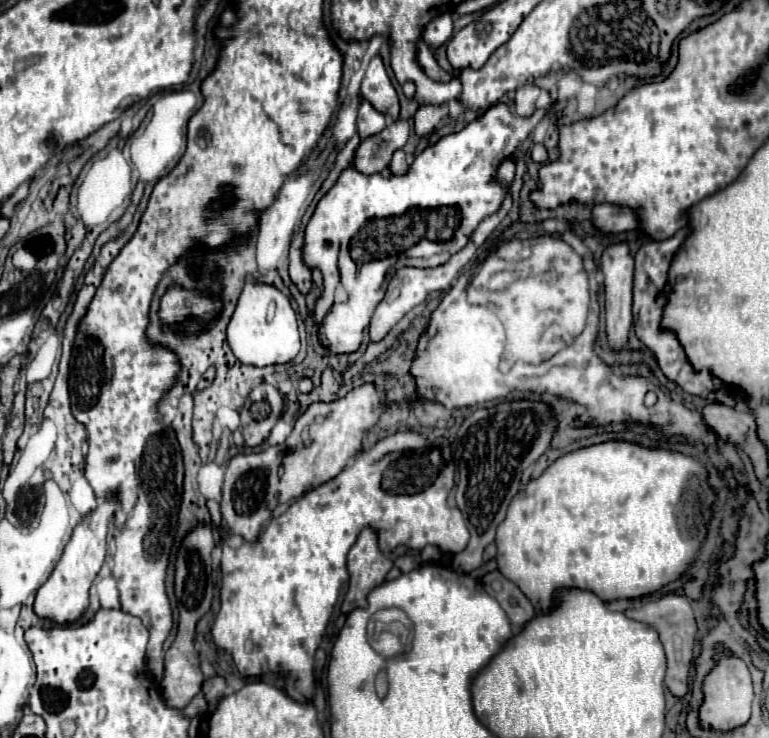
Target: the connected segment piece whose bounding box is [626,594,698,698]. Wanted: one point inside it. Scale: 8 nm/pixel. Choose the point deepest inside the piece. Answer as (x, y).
(672, 617)

